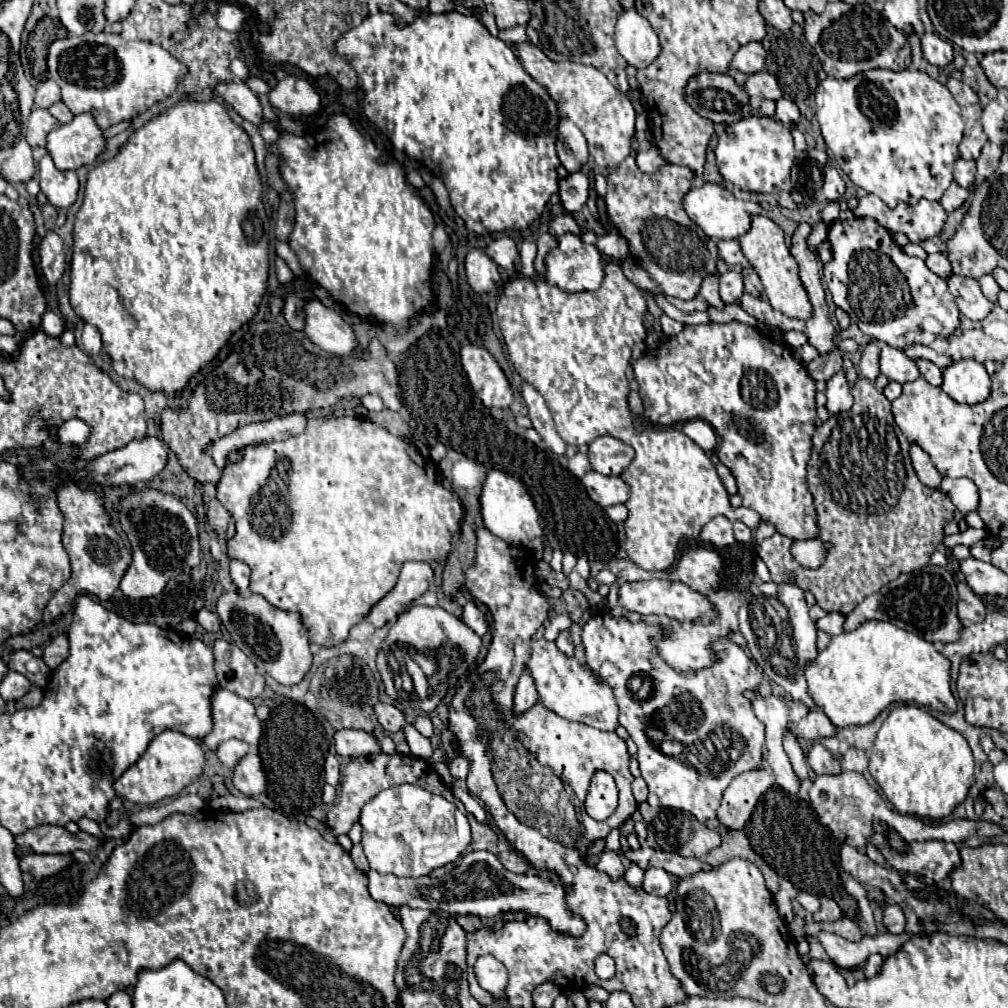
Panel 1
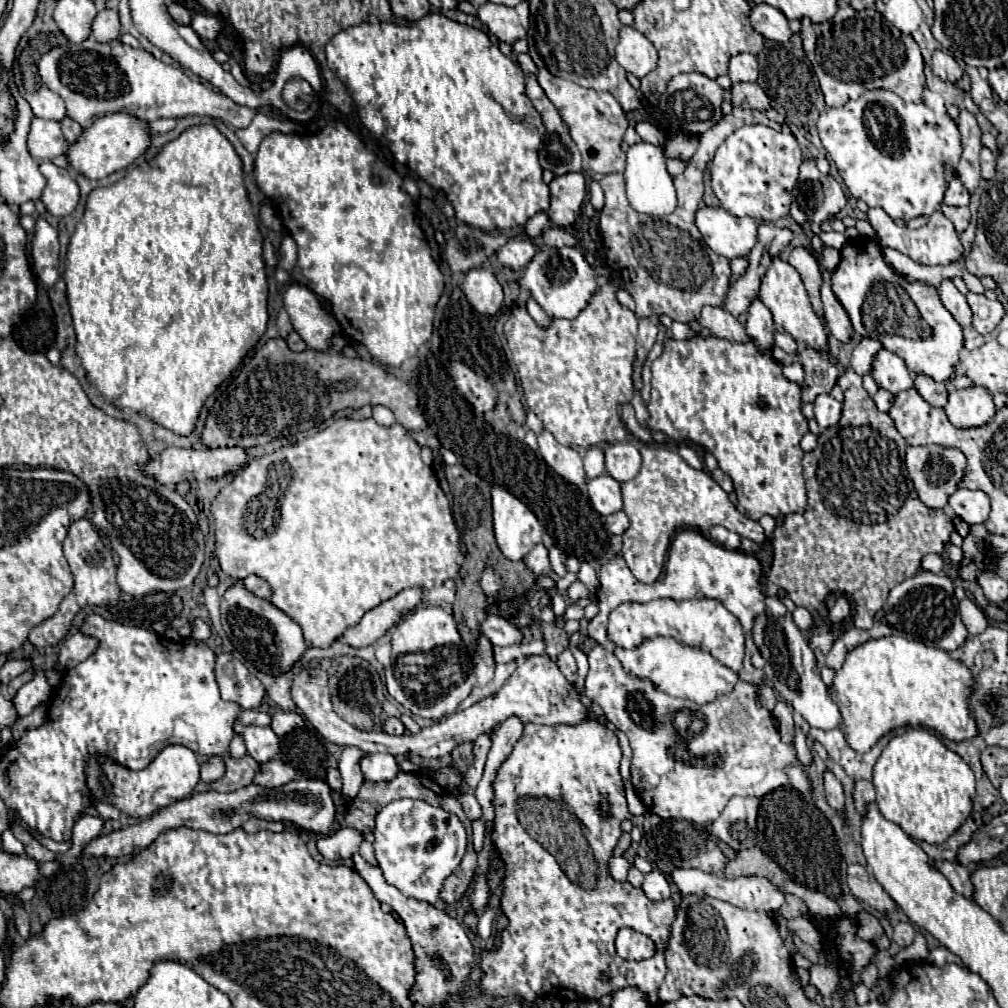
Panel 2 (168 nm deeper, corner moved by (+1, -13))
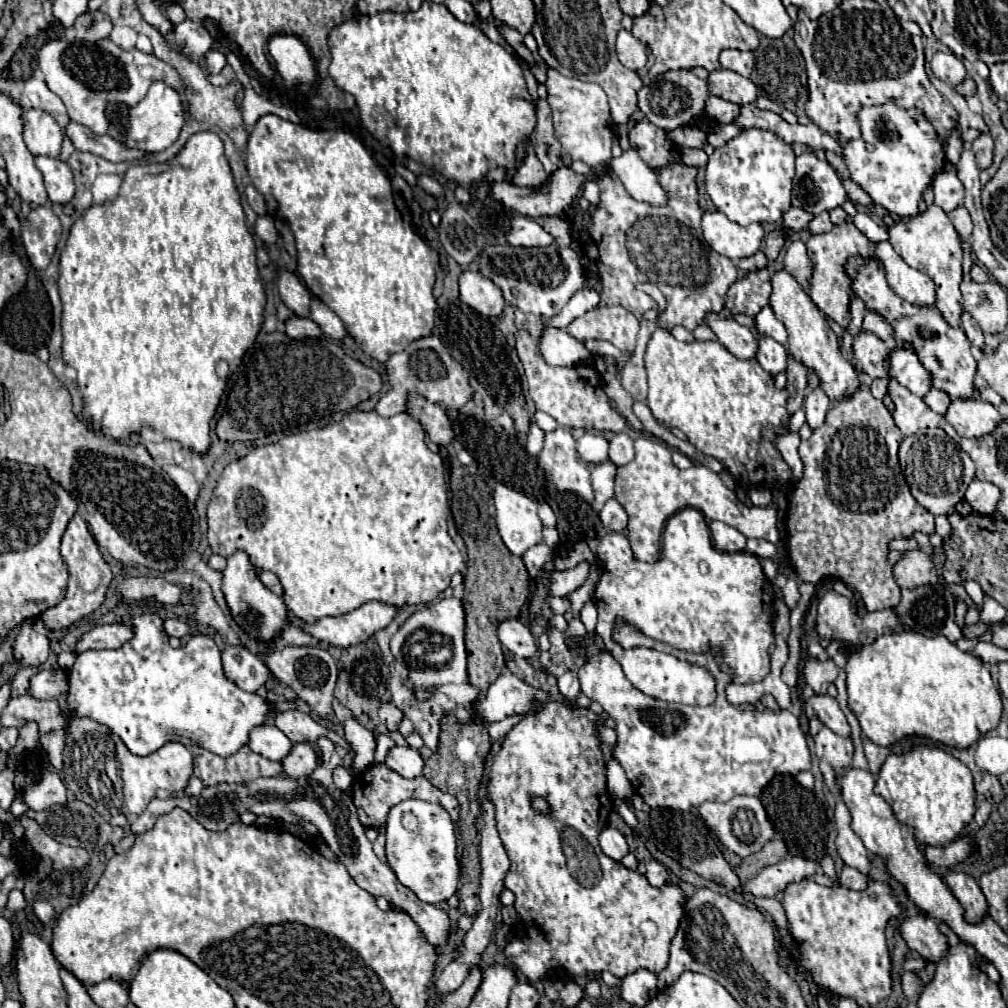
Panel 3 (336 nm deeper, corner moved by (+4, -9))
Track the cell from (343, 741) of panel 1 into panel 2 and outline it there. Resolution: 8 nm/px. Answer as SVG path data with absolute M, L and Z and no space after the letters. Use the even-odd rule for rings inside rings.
M368 754L366 758L362 758L360 766L362 766L364 778L372 782L392 780L400 772L398 760L390 754Z

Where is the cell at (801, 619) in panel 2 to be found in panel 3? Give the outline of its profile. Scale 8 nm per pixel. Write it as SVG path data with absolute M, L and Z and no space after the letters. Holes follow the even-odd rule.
M787 578L783 584L783 600L789 606L789 610L793 610L797 606L799 598L801 598L801 594L799 594L799 586L797 586L795 578Z

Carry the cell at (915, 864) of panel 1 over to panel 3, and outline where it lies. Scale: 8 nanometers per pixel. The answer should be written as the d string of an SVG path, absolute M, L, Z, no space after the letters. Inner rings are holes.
M947 872L943 876L953 896L957 896L959 904L965 908L967 922L979 922L987 914L987 902L979 888L979 884L965 872Z

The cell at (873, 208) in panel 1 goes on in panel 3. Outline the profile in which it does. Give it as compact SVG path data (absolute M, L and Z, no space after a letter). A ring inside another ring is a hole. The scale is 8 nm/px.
M929 206L927 212L921 216L915 216L911 222L899 222L889 226L889 242L899 252L899 256L913 268L929 274L937 286L937 310L943 314L943 318L951 326L959 326L959 316L963 312L961 308L961 258L963 258L963 248L961 248L961 238L955 232L951 220L939 206Z

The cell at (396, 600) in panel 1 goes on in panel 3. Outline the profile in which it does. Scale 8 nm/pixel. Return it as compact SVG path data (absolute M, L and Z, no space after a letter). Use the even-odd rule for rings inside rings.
M373 600L349 614L335 618L321 618L315 624L301 622L301 626L307 634L319 638L321 642L347 648L359 642L367 642L381 628L389 626L399 610L401 610L399 606Z

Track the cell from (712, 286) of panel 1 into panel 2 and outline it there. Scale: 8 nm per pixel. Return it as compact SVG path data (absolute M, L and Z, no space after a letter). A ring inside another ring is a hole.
M706 306L702 310L702 318L700 324L706 326L714 336L724 338L724 340L732 340L732 342L748 342L750 338L746 336L744 326L724 308L714 308L714 306Z

